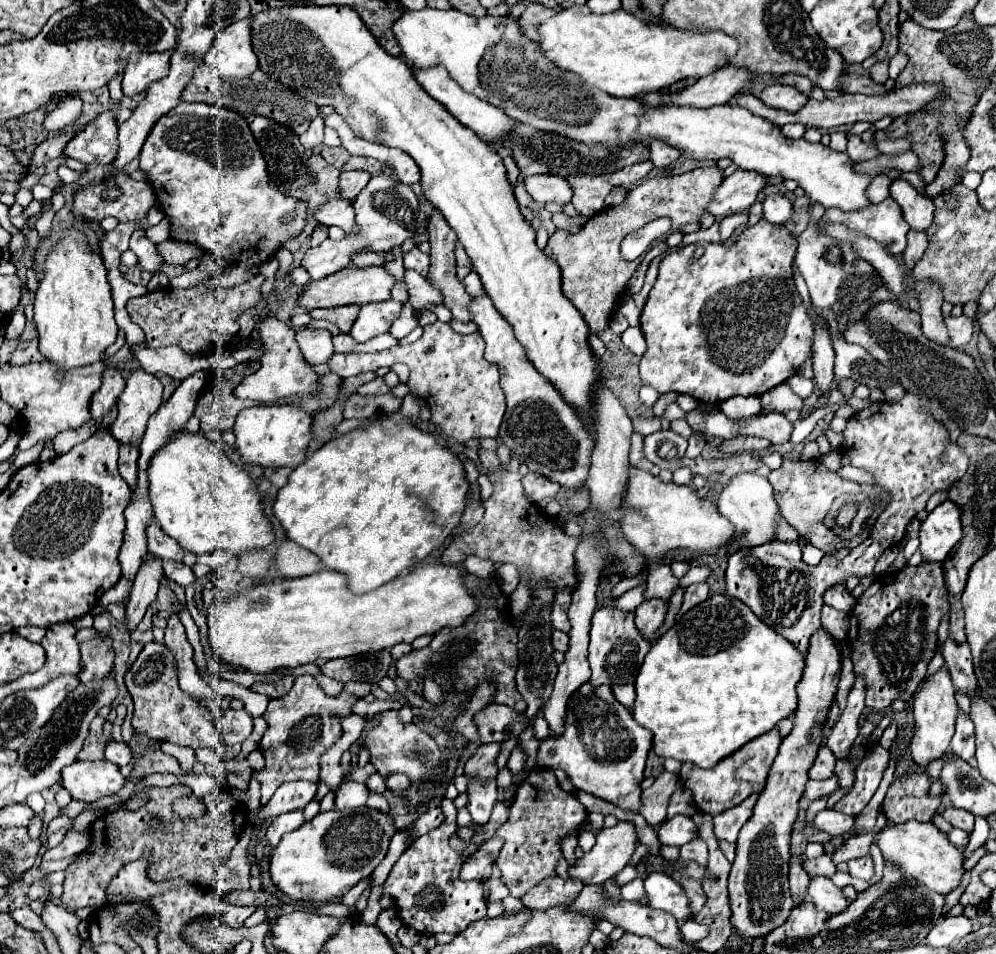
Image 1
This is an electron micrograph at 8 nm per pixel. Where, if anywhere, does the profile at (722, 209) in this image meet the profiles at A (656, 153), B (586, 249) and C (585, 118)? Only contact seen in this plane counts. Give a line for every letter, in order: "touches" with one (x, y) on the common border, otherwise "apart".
A: apart
B: touches (712, 194)
C: touches (754, 170)

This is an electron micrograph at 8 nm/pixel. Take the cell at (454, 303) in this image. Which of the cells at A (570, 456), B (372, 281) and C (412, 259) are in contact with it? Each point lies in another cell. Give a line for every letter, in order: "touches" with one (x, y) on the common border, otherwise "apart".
A: touches (468, 310)
B: apart
C: touches (429, 265)

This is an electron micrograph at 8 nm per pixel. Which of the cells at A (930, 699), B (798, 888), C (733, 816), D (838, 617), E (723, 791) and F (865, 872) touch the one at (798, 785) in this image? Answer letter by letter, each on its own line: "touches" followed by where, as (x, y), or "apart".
A: apart
B: touches (788, 881)
C: touches (749, 819)
D: touches (829, 633)
E: touches (771, 765)
F: apart

